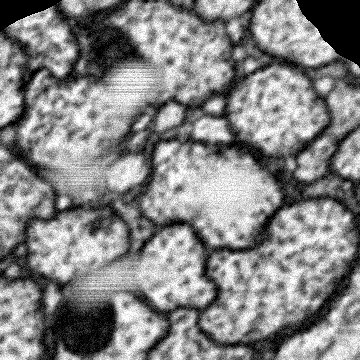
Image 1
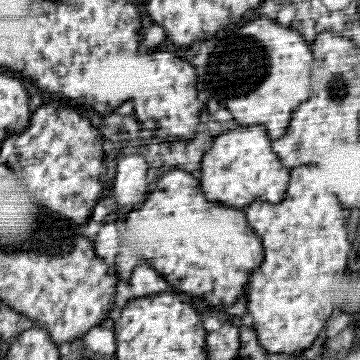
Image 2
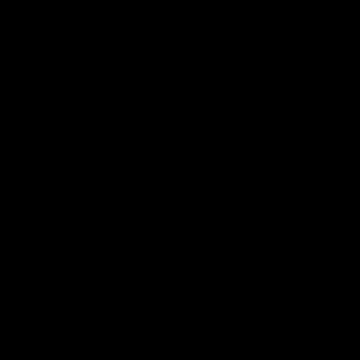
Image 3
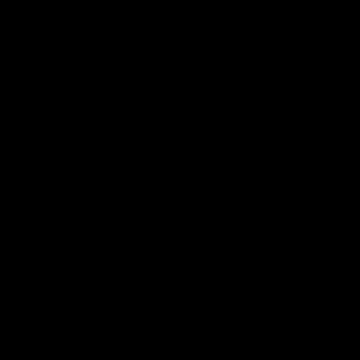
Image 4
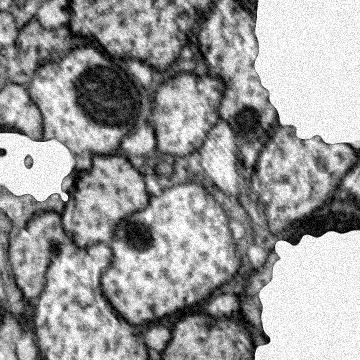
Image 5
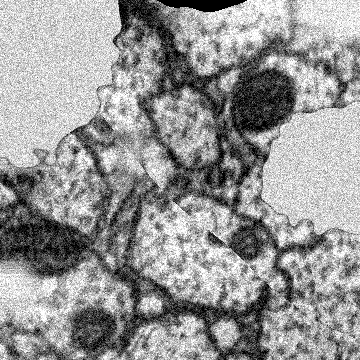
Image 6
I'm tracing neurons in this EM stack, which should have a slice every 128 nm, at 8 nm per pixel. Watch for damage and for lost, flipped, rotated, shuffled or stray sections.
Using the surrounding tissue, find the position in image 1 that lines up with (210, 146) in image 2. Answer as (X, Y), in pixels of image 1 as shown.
(142, 257)

